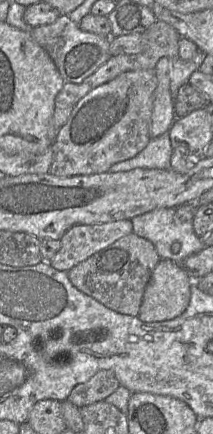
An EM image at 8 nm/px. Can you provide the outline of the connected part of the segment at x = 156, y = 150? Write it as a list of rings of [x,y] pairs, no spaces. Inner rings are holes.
[[[167,131],[157,138],[151,138],[148,145],[135,157],[112,165],[109,171],[115,173],[135,168],[171,169],[172,154],[173,147]]]

